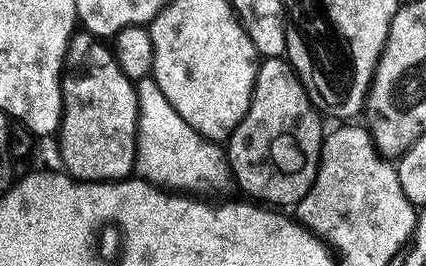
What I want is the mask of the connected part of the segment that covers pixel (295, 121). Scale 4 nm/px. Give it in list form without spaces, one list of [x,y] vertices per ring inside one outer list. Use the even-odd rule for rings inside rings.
[[[265,57],[258,62],[255,71],[255,86],[249,103],[249,111],[241,123],[231,132],[225,142],[225,165],[231,168],[235,181],[244,189],[248,198],[271,207],[295,207],[318,174],[319,156],[325,136],[324,118],[313,107],[299,76],[295,74],[291,62],[283,57]]]

